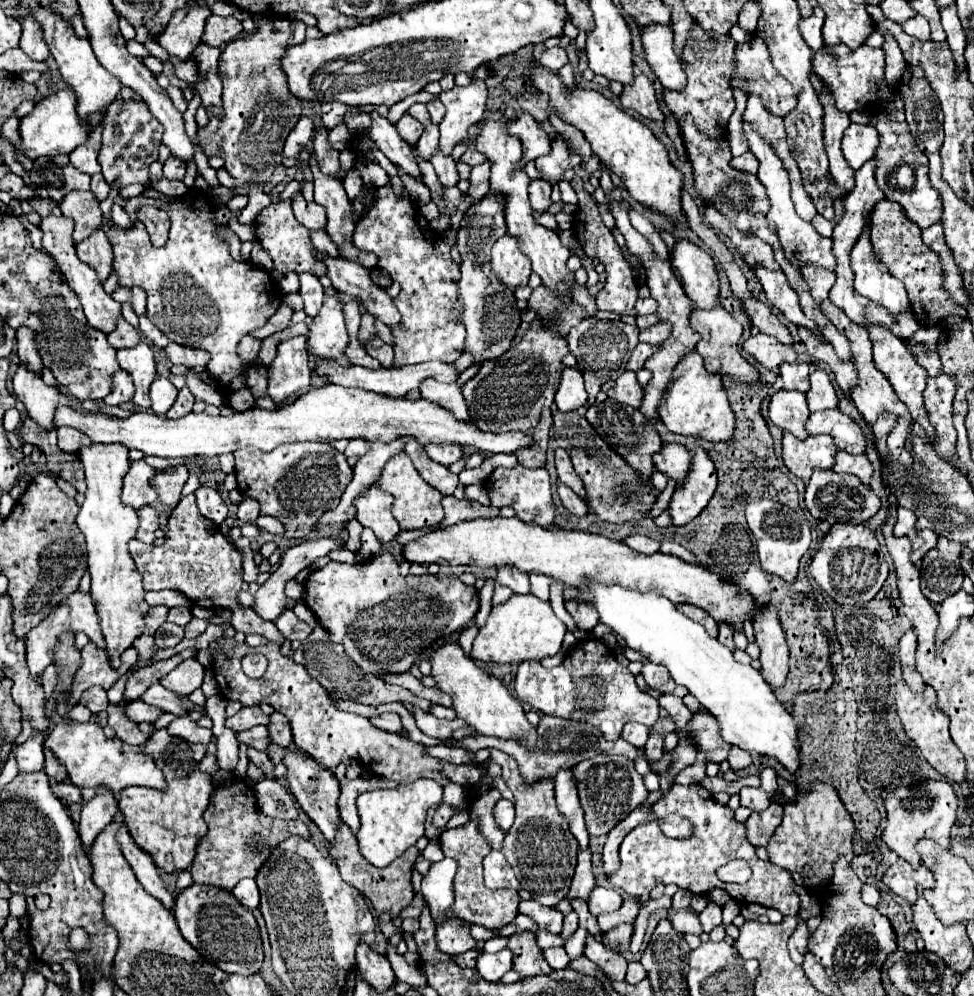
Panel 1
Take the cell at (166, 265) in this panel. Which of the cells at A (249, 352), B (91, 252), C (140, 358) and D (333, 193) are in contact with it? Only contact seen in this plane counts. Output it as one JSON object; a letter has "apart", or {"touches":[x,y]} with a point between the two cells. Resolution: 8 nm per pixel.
{"A":{"touches":[237,351]},"B":{"touches":[111,248]},"C":"apart","D":"apart"}

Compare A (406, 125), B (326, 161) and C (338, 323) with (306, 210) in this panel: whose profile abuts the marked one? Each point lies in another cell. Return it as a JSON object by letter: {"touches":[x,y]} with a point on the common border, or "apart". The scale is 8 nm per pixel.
{"A":"apart","B":"apart","C":"apart"}

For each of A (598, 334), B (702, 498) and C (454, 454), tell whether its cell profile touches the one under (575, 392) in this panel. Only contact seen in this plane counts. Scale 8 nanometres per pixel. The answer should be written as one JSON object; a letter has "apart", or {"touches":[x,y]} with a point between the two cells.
{"A":{"touches":[584,386]},"B":"apart","C":"apart"}

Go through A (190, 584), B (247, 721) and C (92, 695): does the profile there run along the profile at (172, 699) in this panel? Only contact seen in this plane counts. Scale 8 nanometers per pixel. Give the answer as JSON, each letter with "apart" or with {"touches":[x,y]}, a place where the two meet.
{"A":"apart","B":"apart","C":"apart"}

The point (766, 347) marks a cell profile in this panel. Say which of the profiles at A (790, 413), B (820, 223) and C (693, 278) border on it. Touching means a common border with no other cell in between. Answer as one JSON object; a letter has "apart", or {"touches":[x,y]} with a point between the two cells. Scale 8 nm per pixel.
{"A":"apart","B":"apart","C":"apart"}

